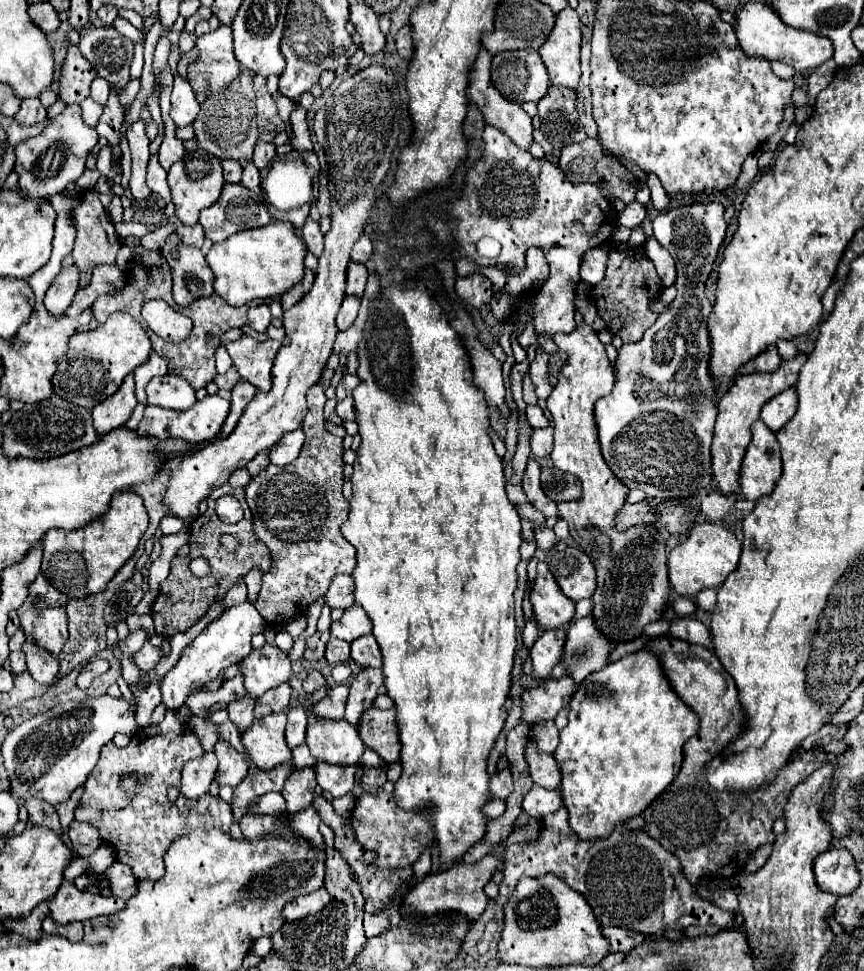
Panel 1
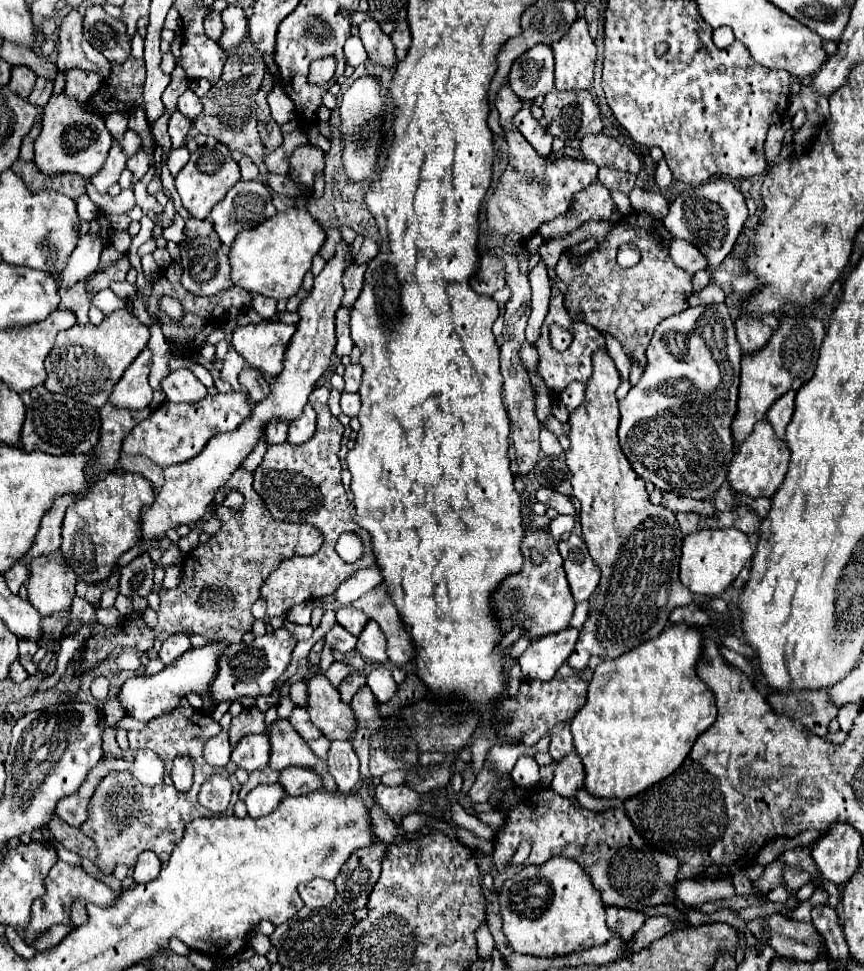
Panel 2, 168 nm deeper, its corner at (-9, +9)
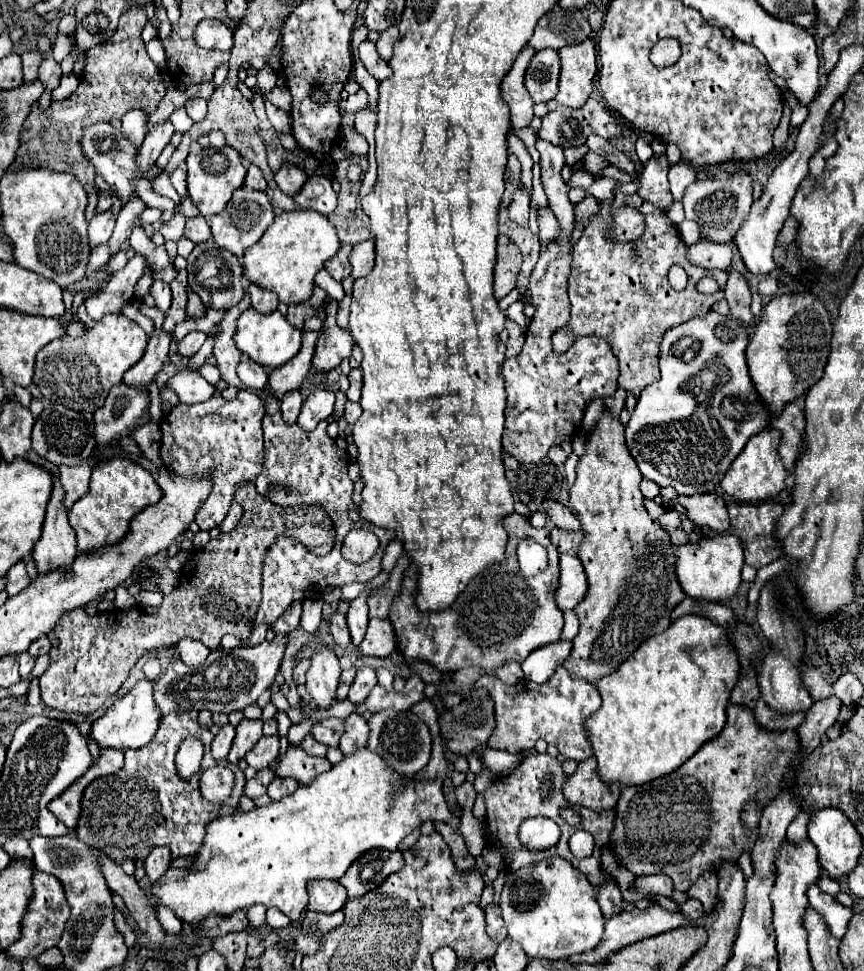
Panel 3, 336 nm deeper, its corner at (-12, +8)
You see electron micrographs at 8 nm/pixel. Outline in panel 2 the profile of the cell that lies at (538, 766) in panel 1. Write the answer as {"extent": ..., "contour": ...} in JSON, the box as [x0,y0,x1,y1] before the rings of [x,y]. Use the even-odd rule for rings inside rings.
{"extent":[551,751,585,799],"contour":[[[571,751],[563,761],[557,763],[555,777],[551,781],[551,789],[567,799],[575,799],[577,791],[583,787],[585,769],[577,751]]]}

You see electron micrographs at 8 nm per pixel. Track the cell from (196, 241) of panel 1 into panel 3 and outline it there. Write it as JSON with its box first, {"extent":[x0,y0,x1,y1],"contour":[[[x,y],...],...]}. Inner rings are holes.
{"extent":[184,216,212,244],"contour":[[[202,216],[188,218],[188,222],[186,222],[186,230],[184,230],[184,236],[190,238],[194,244],[206,242],[206,240],[212,236],[212,234],[210,234],[210,226],[208,226],[208,220],[202,218]]]}

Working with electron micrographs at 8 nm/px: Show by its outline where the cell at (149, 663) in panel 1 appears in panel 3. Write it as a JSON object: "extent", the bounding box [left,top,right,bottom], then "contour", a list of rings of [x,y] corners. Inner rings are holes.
{"extent":[176,638,210,666],"contour":[[[182,638],[176,648],[178,648],[180,660],[182,660],[186,666],[200,666],[200,664],[206,660],[208,652],[210,652],[202,642],[192,640],[192,638]]]}

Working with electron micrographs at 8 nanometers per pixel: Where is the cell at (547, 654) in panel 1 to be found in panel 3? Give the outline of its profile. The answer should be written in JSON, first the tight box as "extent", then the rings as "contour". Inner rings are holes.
{"extent":[522,640,572,684],"contour":[[[558,640],[548,646],[540,646],[532,654],[528,654],[528,658],[522,662],[522,670],[528,680],[544,684],[548,682],[548,678],[552,678],[554,670],[570,656],[570,652],[572,652],[570,640]]]}

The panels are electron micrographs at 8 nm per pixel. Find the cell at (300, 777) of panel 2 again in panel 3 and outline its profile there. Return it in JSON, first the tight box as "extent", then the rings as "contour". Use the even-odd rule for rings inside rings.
{"extent":[268,778,300,800],"contour":[[[274,778],[268,786],[268,796],[272,800],[280,800],[282,796],[288,796],[292,794],[296,788],[300,788],[300,784],[294,780],[294,778]]]}

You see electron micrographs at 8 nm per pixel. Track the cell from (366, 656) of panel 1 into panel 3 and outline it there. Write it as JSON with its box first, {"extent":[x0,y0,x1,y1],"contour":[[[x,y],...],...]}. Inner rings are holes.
{"extent":[358,620,396,658],"contour":[[[370,620],[366,636],[358,646],[364,656],[386,658],[396,648],[396,634],[392,630],[390,620]]]}

